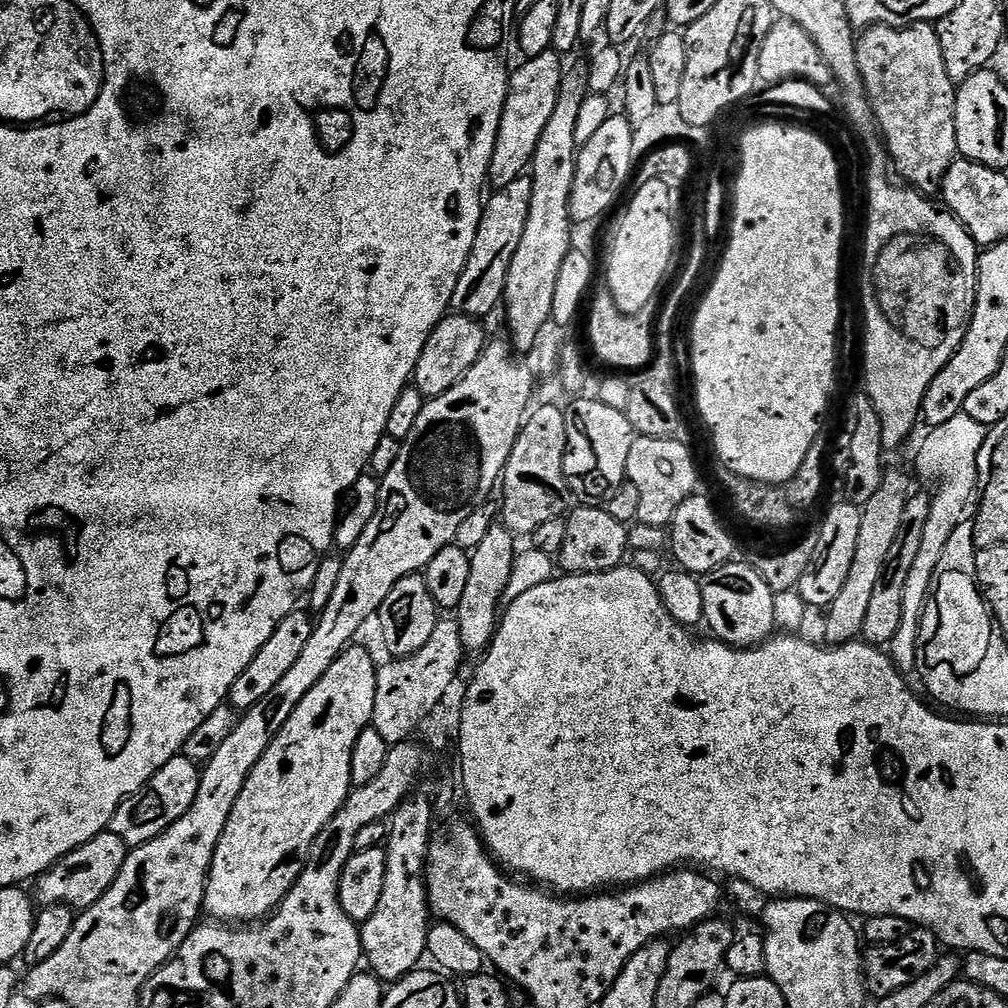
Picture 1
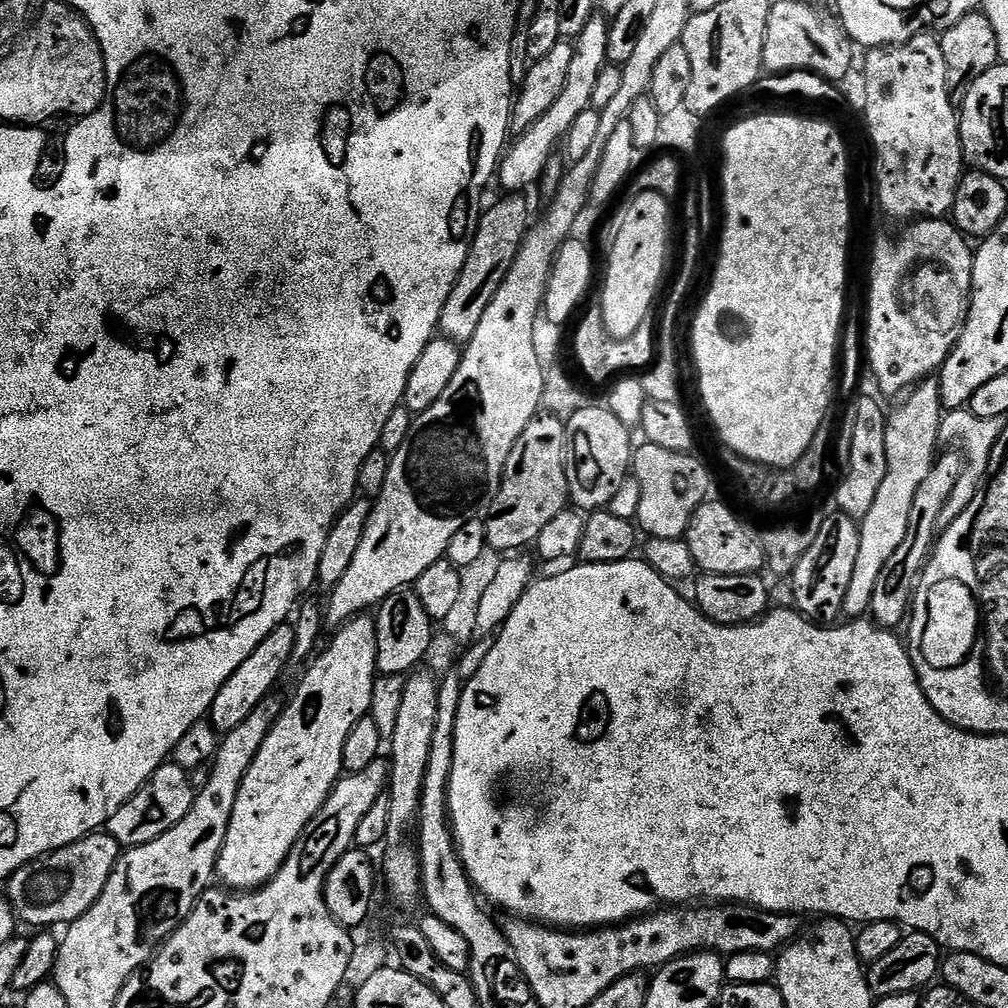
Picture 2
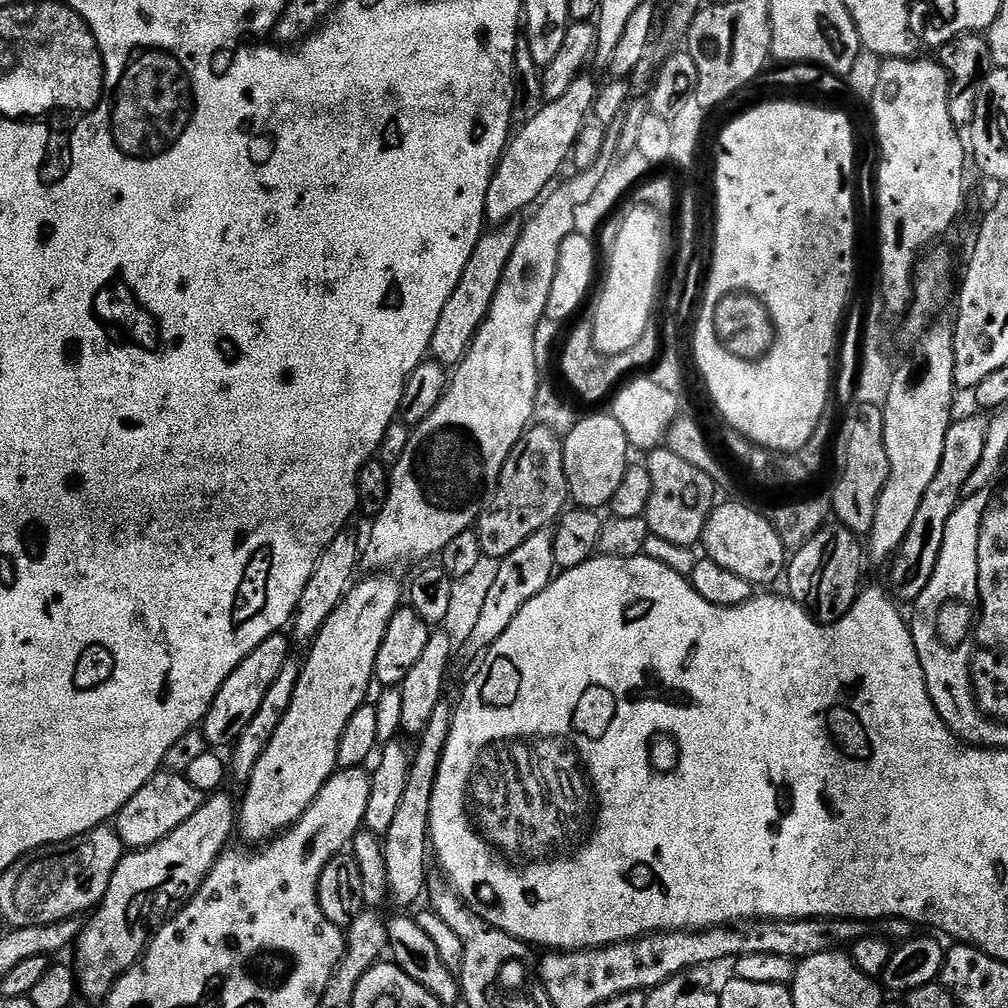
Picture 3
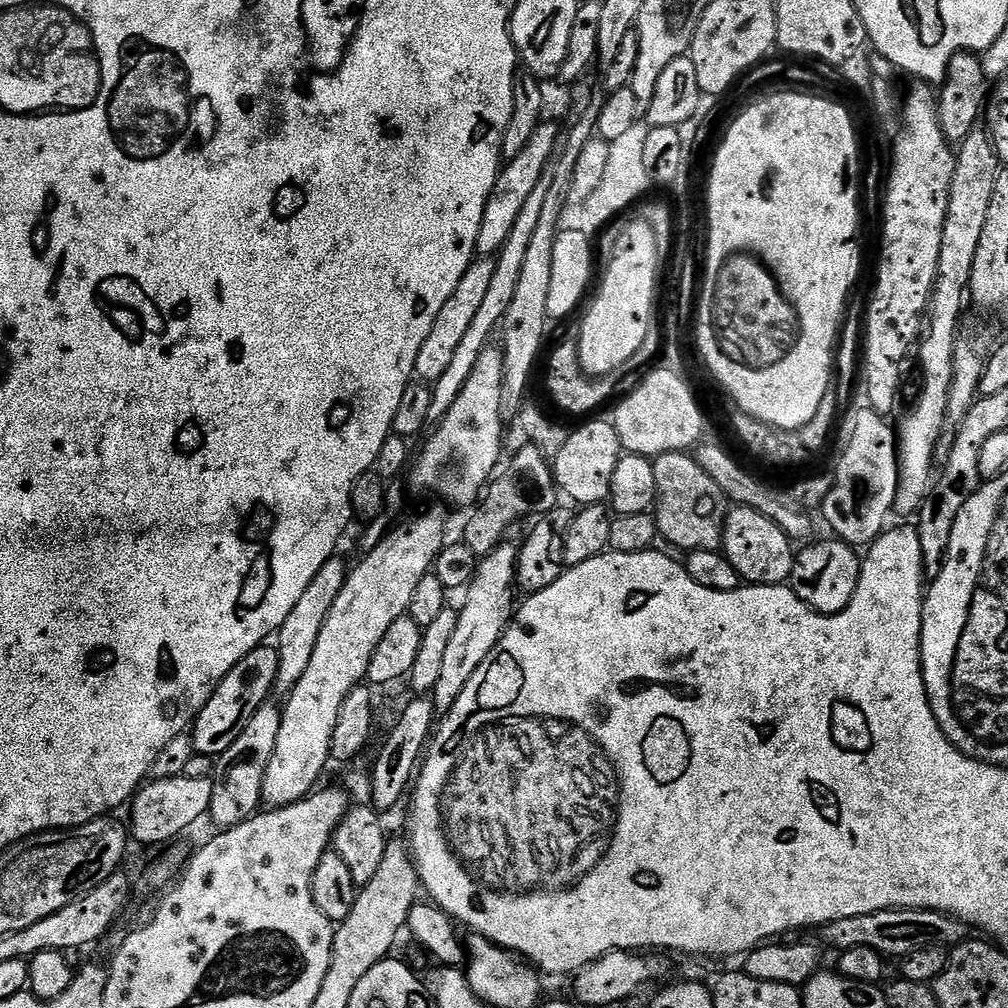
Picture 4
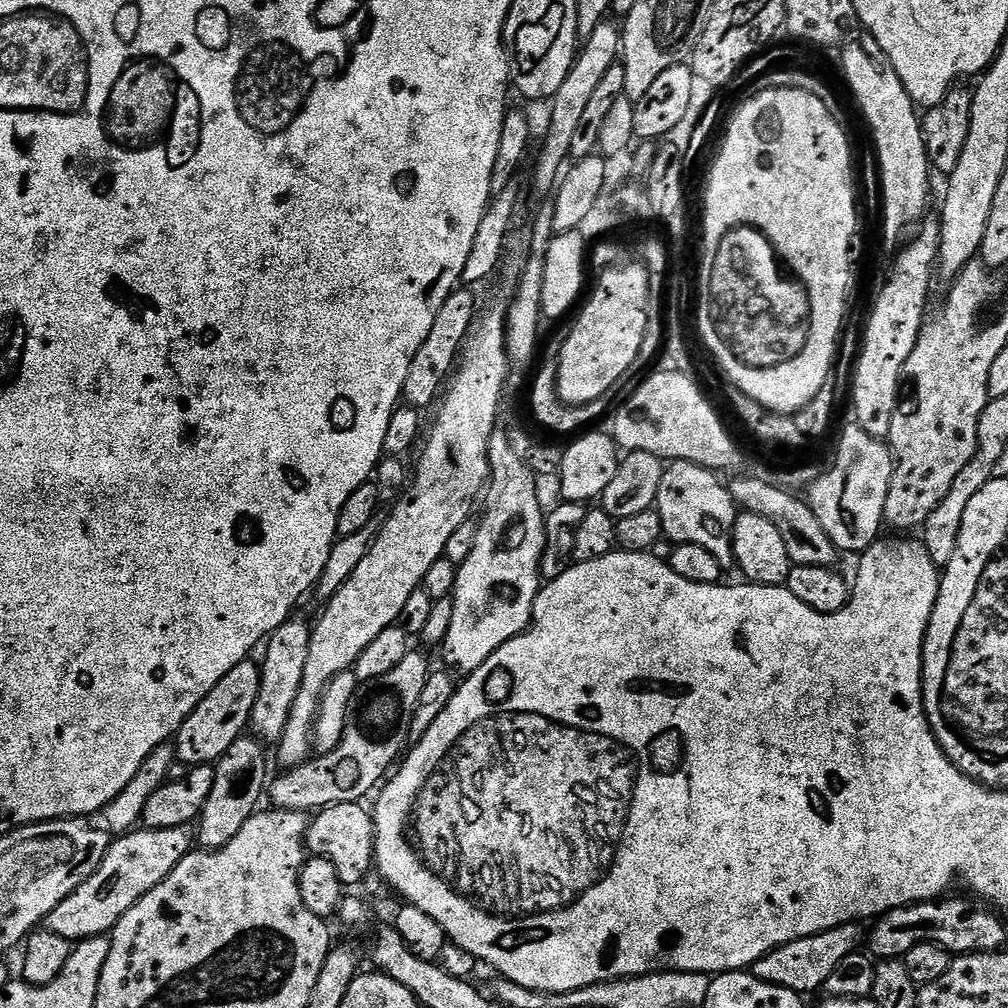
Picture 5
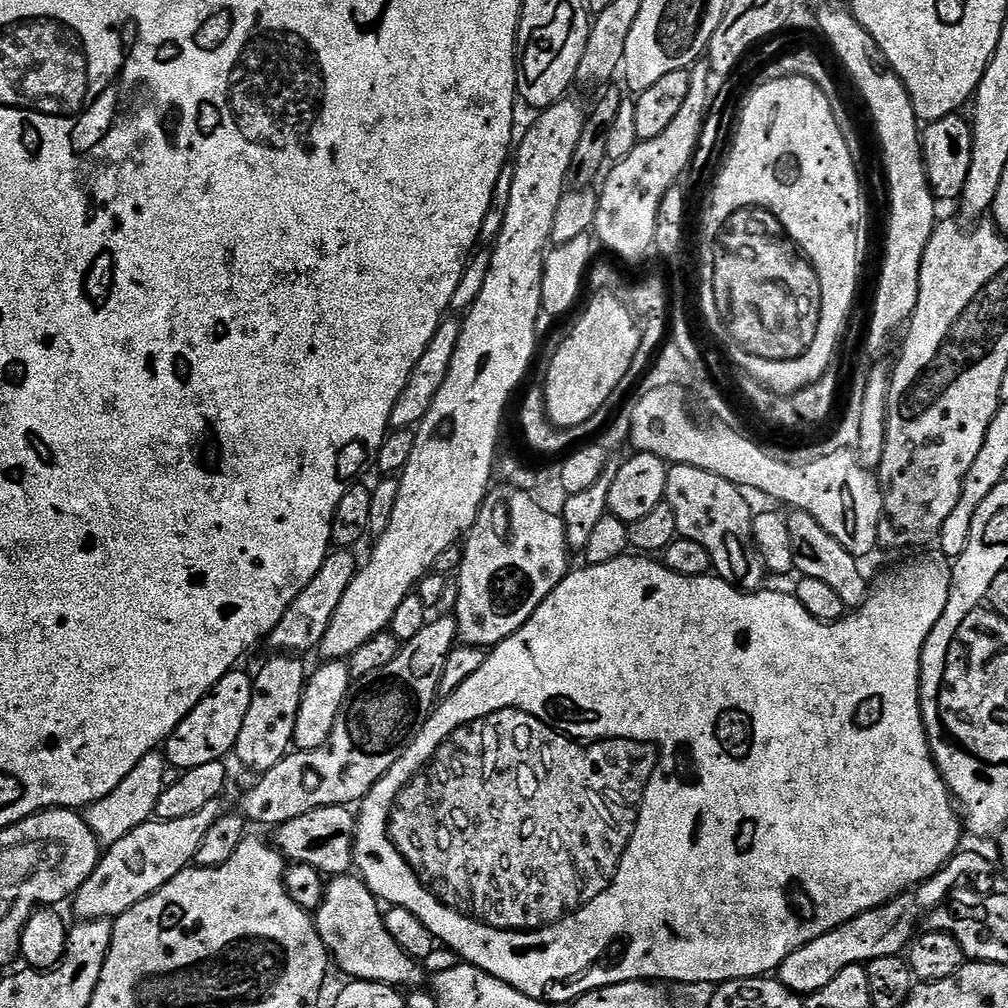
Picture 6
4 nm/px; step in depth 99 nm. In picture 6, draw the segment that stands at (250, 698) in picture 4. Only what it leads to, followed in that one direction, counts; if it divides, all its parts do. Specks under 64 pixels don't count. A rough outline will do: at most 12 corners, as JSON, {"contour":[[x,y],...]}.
{"contour":[[227,672],[166,741],[173,769],[224,760],[252,676]]}

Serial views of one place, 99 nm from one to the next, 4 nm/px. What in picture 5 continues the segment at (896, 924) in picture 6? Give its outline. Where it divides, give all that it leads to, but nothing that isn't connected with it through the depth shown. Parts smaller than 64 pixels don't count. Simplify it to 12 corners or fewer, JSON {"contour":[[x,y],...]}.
{"contour":[[859,923],[843,924],[758,958],[762,982],[820,992],[838,962],[861,951]]}

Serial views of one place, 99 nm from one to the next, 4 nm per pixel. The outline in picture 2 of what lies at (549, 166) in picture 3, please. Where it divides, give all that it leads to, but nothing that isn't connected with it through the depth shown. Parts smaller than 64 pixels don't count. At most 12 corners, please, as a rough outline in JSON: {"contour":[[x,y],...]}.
{"contour":[[597,10],[572,44],[554,106],[503,153],[505,193],[543,177],[574,118],[592,107],[608,64],[609,17]]}

